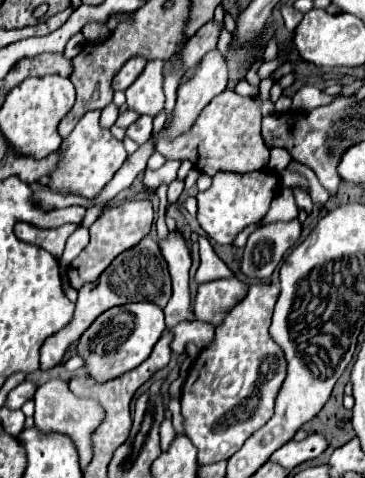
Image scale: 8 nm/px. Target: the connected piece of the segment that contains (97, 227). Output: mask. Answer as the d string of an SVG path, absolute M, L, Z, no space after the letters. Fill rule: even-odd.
M125 201L117 207L109 207L105 209L99 219L89 227L91 231L91 241L89 245L73 259L73 263L69 265L69 281L71 285L79 291L85 283L95 283L99 279L99 275L109 267L109 263L123 253L125 249L131 249L133 245L137 245L145 235L149 235L153 225L153 207L151 201ZM73 267L77 273L73 273Z

